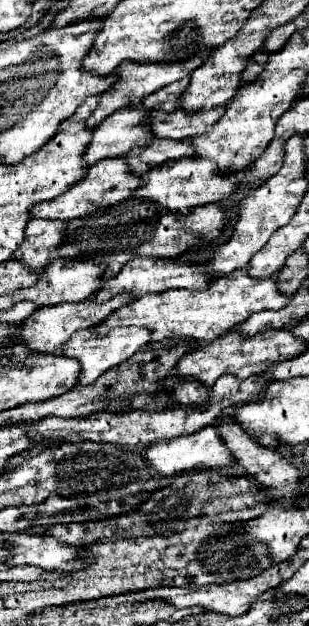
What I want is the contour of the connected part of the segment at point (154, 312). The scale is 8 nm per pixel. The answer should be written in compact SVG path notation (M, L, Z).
M249 265L245 268L237 268L237 272L231 272L229 276L215 278L209 288L189 292L189 290L165 290L161 294L151 296L139 296L133 302L117 308L107 320L93 326L91 332L105 334L111 328L119 326L143 326L153 332L151 342L161 342L167 338L185 338L193 336L197 340L211 342L219 336L223 336L233 326L245 322L253 312L259 310L279 310L285 304L289 304L289 296L283 296L277 290L277 282L273 278L251 278L248 274Z

